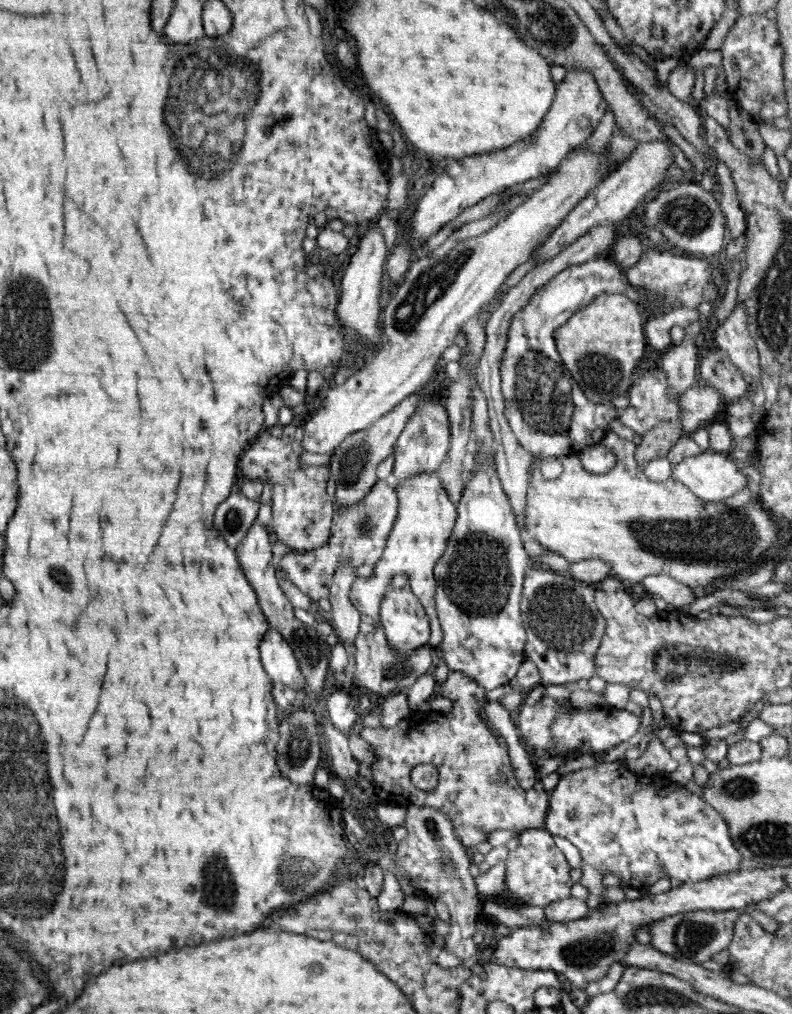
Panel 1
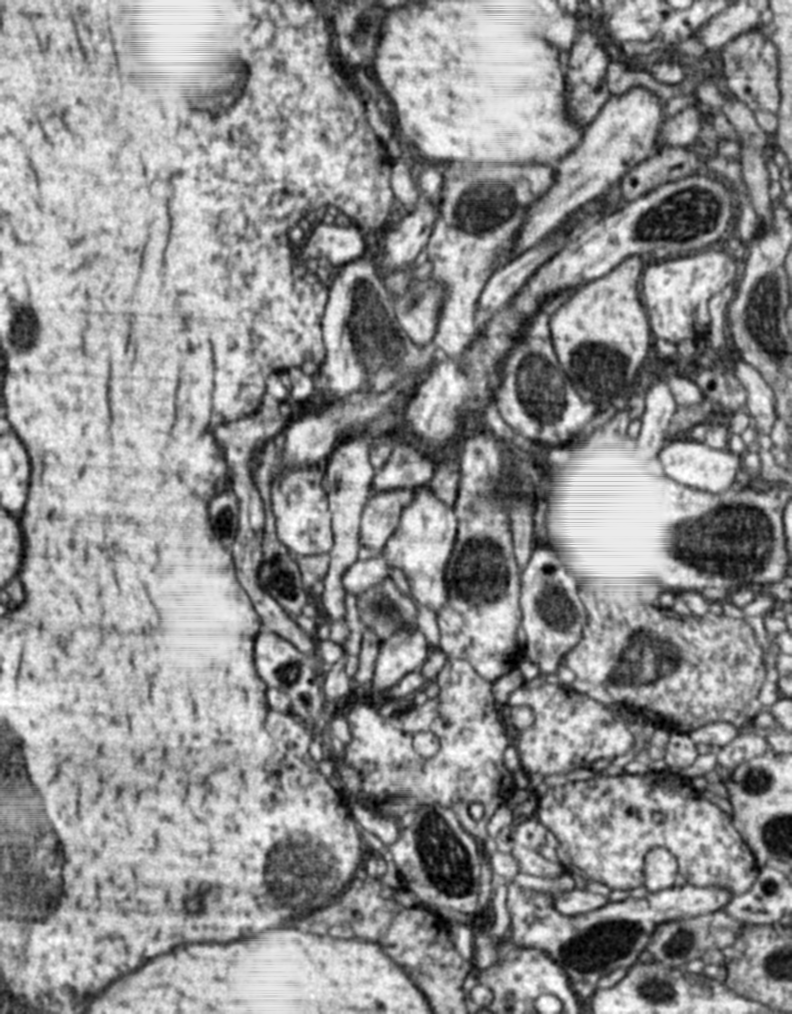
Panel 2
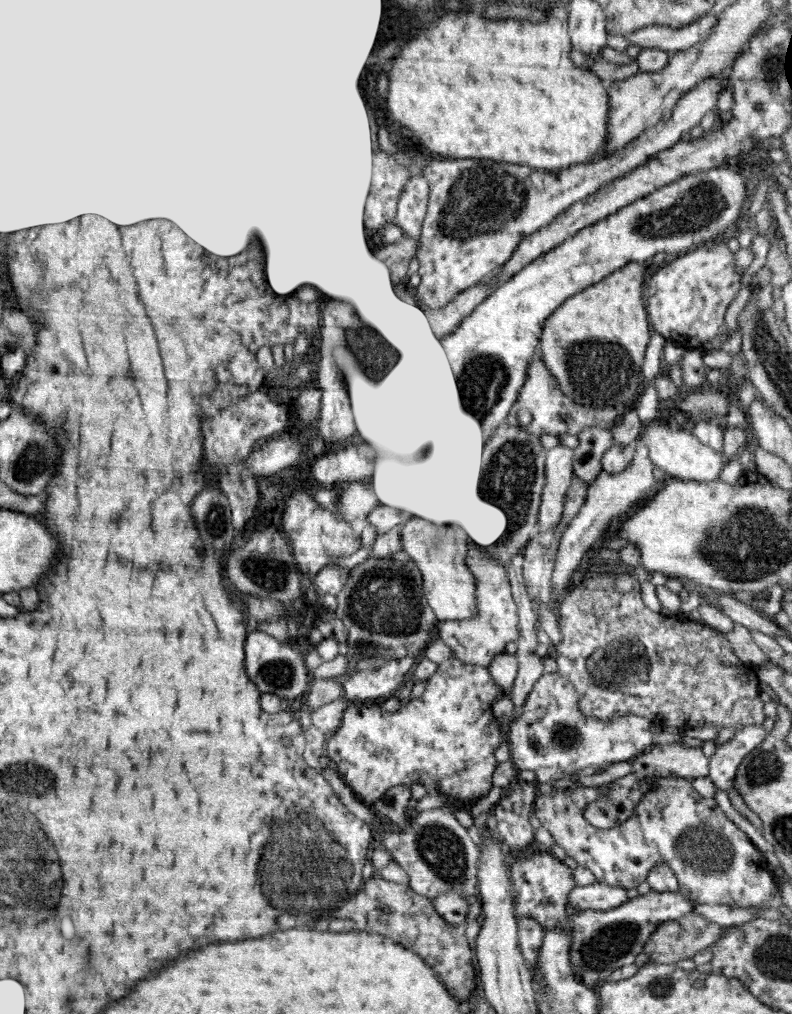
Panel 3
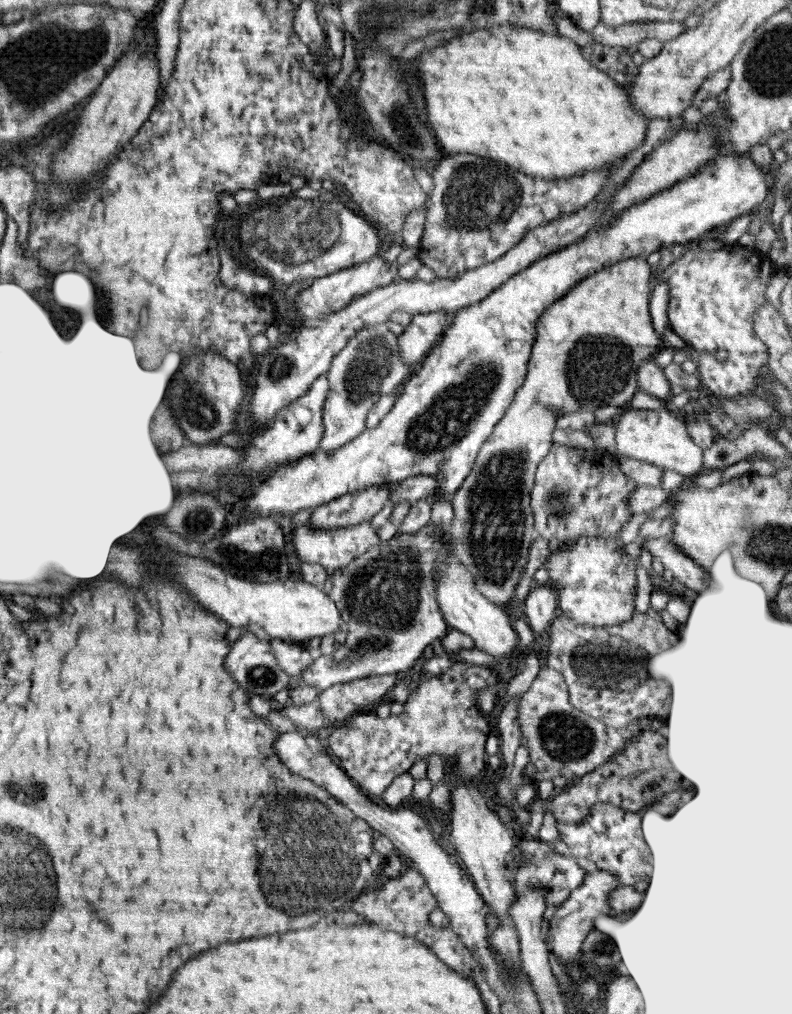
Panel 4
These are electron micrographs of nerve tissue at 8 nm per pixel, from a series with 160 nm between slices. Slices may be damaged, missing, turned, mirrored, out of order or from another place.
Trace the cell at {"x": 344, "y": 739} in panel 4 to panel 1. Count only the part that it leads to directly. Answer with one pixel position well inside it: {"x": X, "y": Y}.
{"x": 477, "y": 787}

